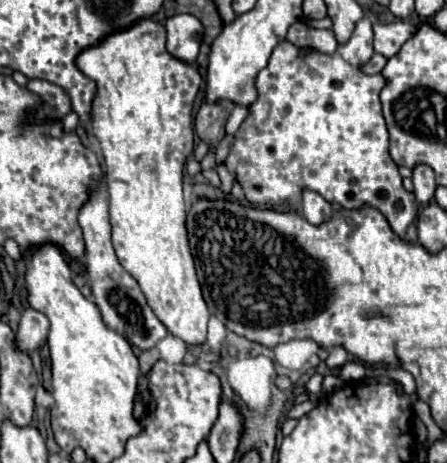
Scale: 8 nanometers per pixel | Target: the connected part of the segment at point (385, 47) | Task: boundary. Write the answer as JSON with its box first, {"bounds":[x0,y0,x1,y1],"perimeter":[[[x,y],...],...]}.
{"bounds":[374,21,416,59],"perimeter":[[[394,21],[394,23],[376,23],[374,25],[374,51],[390,59],[400,51],[400,47],[414,35],[416,27],[408,21]]]}

